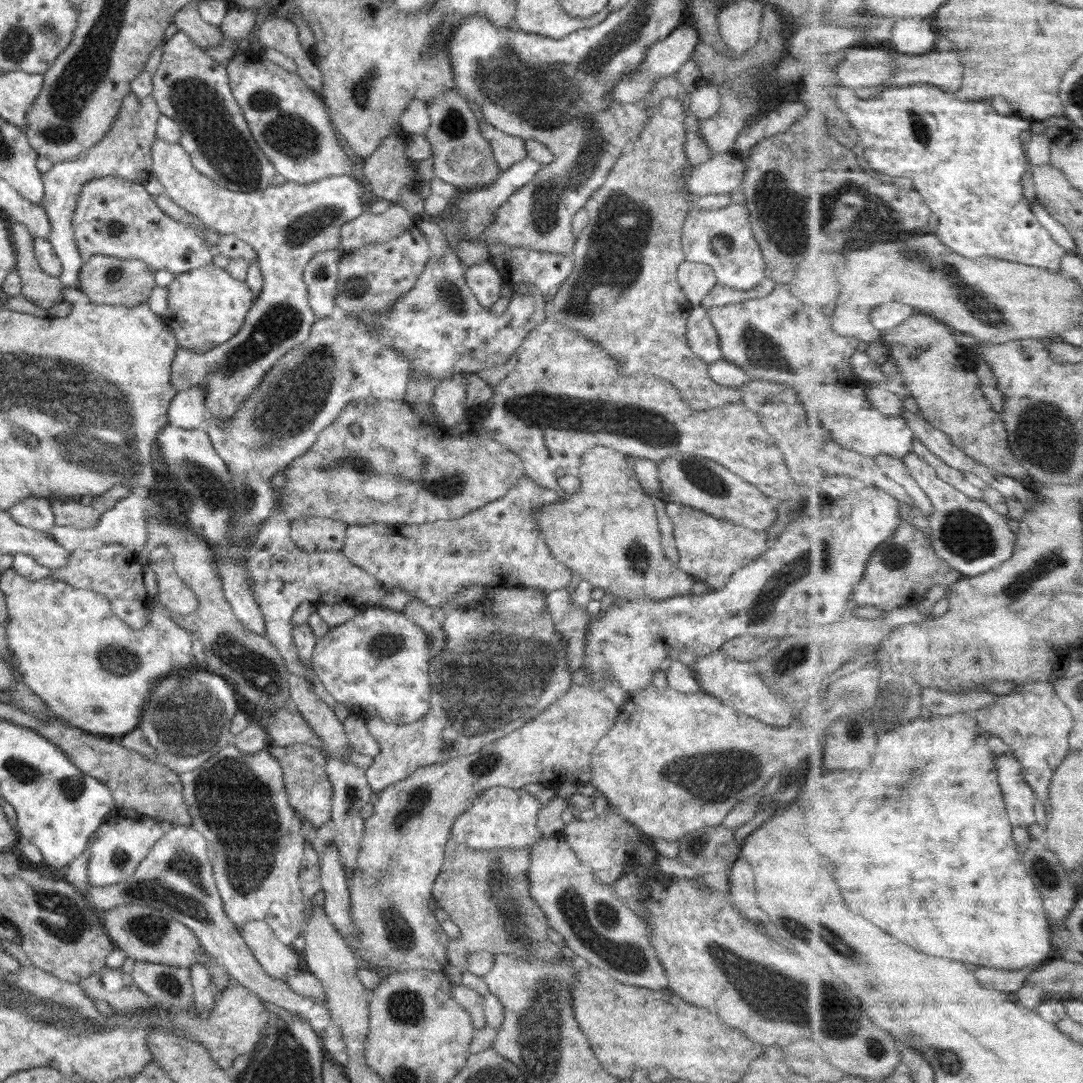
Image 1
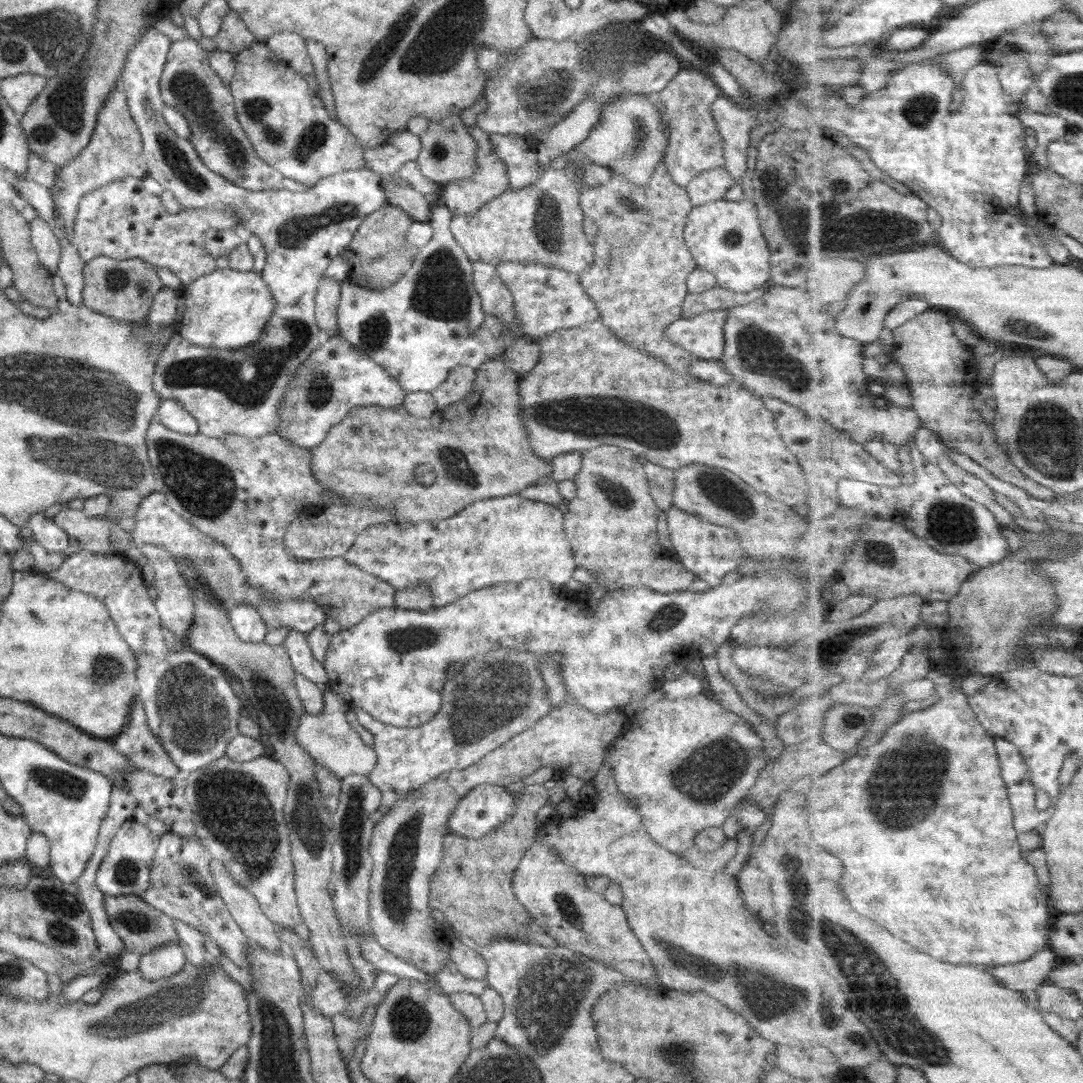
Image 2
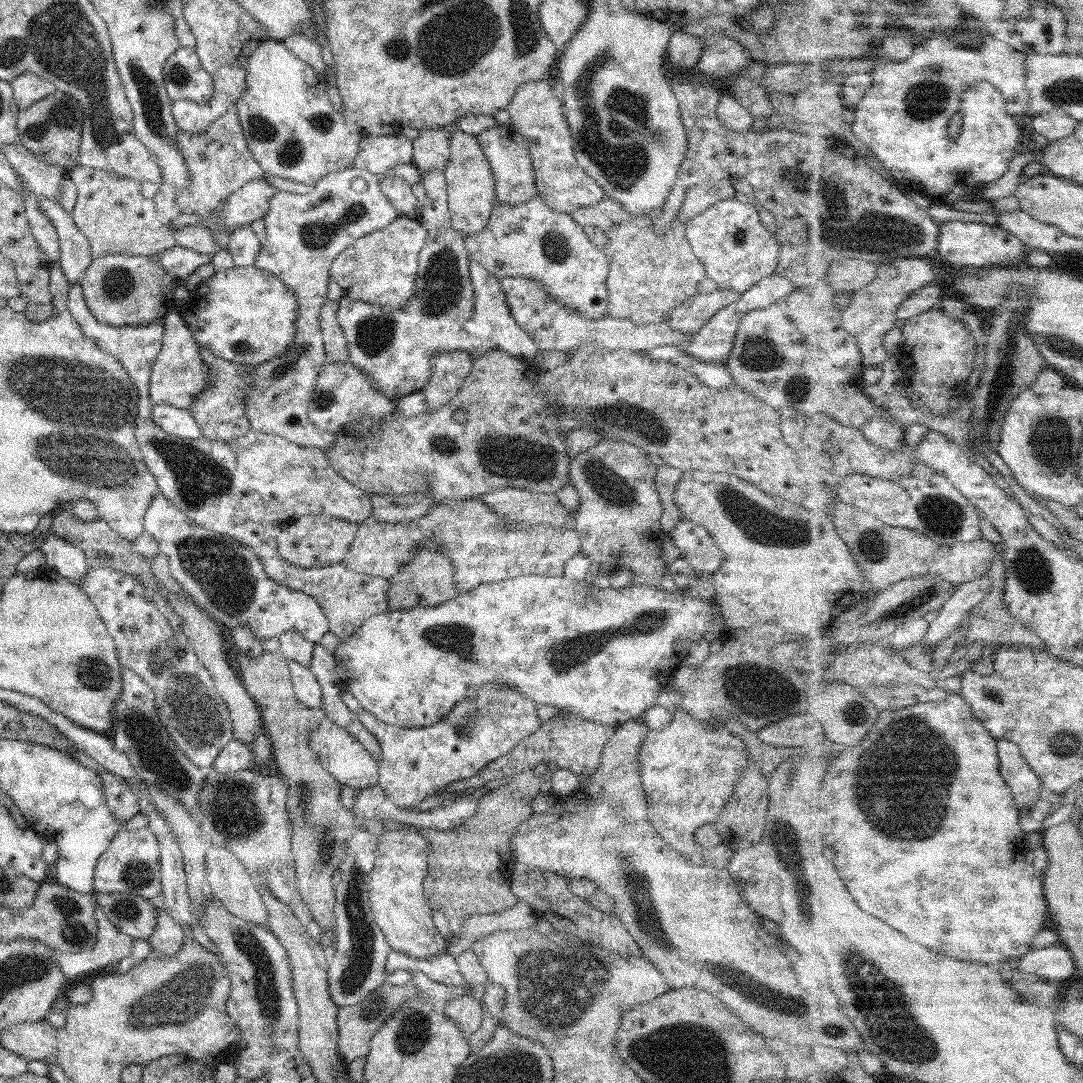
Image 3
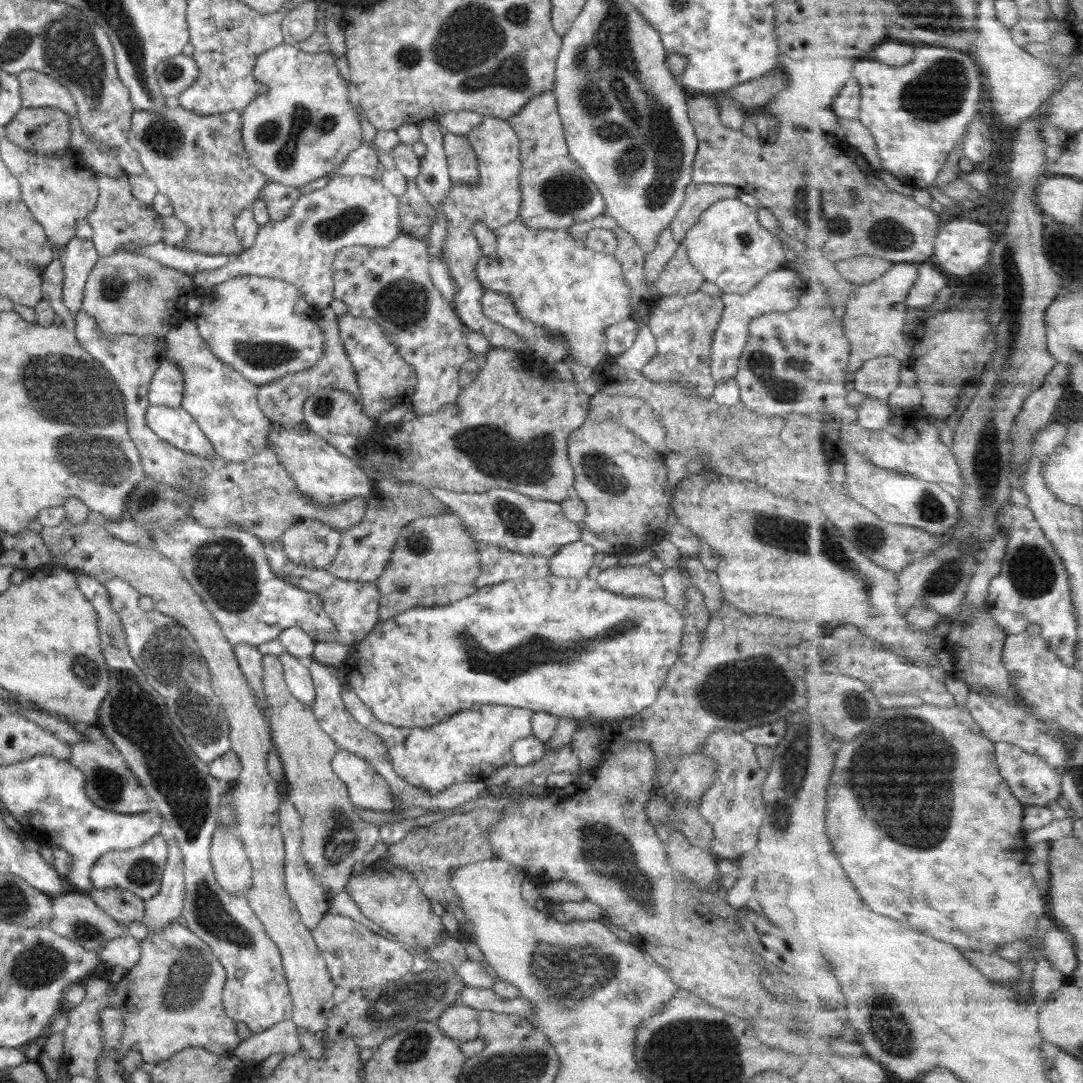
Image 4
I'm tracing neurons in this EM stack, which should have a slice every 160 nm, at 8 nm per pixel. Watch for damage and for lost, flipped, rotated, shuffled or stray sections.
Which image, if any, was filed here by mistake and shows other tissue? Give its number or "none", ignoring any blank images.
none

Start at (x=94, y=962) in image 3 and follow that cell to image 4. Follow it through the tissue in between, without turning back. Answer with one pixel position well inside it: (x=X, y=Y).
(x=120, y=952)

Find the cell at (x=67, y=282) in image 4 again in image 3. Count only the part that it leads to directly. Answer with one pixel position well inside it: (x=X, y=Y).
(x=76, y=255)

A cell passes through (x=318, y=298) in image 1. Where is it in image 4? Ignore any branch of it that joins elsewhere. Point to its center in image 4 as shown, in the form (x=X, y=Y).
(x=283, y=401)

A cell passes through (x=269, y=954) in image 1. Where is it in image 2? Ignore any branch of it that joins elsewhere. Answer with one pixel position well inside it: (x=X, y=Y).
(x=260, y=929)

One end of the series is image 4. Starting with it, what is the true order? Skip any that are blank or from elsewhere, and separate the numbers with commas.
4, 3, 2, 1

